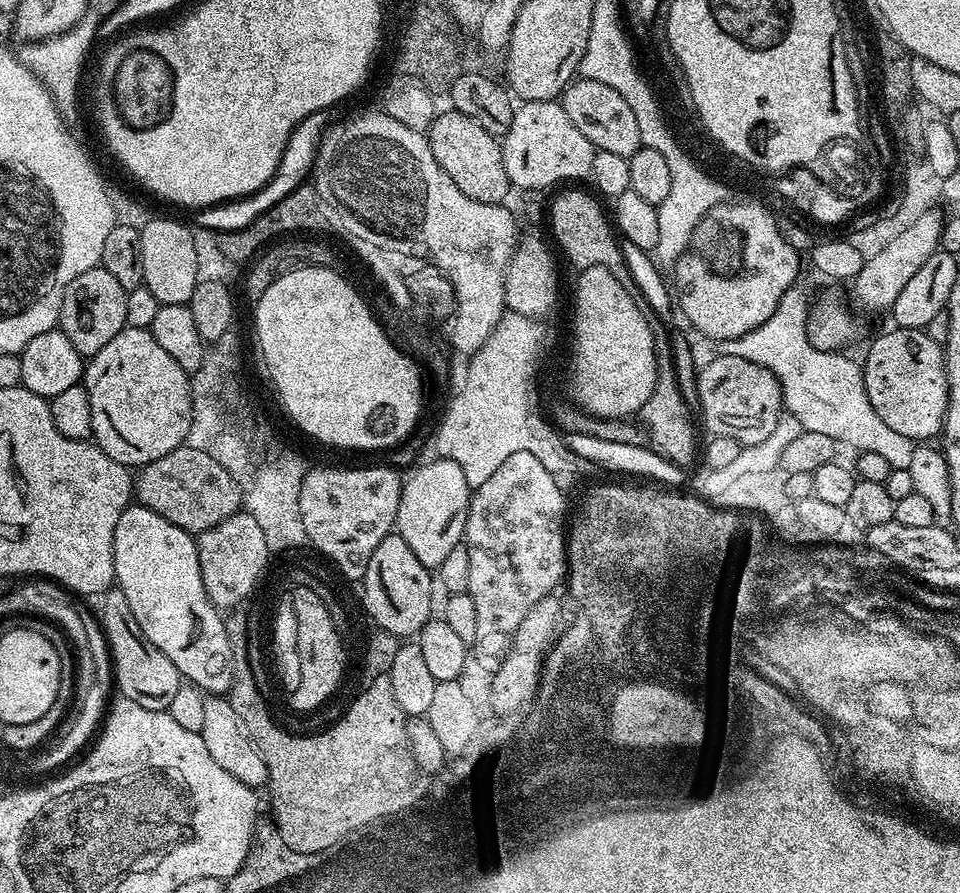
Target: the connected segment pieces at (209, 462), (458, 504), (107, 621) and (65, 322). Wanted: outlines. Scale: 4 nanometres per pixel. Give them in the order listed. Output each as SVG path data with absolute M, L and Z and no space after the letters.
M187 446L170 450L170 454L143 465L134 476L134 496L139 504L166 518L166 522L174 522L174 526L193 534L218 526L218 522L242 508L241 485L237 480L209 454Z
M432 458L429 464L423 464L411 473L413 476L409 480L403 481L395 531L404 539L406 546L414 550L422 566L439 570L450 550L454 550L454 546L458 546L464 539L470 489L466 474L462 474L462 466L458 466L458 462Z
M113 587L103 600L104 605L98 608L98 619L108 638L114 684L115 687L120 687L119 695L130 702L138 702L138 706L146 706L146 710L165 711L182 683L178 666L174 666L174 662L170 662L170 658L166 658L162 650L158 650L144 637L142 630L134 622L134 614L130 614L130 606L120 588Z
M104 267L86 270L86 274L78 274L78 278L66 286L60 307L59 331L70 338L74 350L78 350L82 358L91 358L102 350L102 346L106 346L106 342L110 342L110 338L114 338L114 334L125 328L127 297L126 289Z

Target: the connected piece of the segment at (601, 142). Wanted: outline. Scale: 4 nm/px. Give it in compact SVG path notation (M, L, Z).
M583 78L573 79L562 93L562 103L570 122L574 122L574 126L578 126L582 134L586 134L593 148L630 157L642 147L638 121L634 119L634 110L630 110L626 98L622 98L618 90L606 86L606 82L594 82Z

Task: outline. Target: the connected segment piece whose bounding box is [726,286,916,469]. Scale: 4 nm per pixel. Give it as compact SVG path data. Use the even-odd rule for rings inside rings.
M794 286L790 290L786 290L782 302L778 302L774 314L761 328L755 328L753 332L747 332L744 336L739 336L737 340L727 341L727 355L746 358L746 362L754 362L758 366L770 370L770 374L774 374L780 383L787 415L798 418L803 431L823 434L838 444L846 444L854 448L857 453L866 452L881 455L892 469L907 469L916 447L915 443L906 438L905 435L895 433L875 413L869 395L866 394L863 365L857 359L855 361L844 355L846 353L838 350L832 352L820 351L810 344L810 340L807 338L809 311L808 296L800 289L800 286Z

